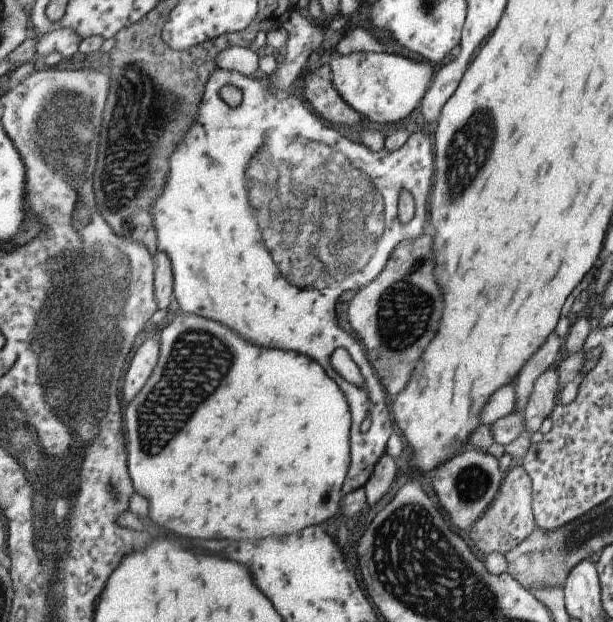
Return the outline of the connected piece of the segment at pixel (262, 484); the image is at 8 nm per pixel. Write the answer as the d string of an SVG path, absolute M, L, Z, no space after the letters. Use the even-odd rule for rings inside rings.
M179 313L161 331L160 360L150 380L144 384L140 394L130 402L128 414L124 412L124 426L128 434L127 468L135 491L149 502L150 519L178 536L198 538L198 540L204 538L254 540L268 536L286 536L304 530L306 526L330 520L338 512L343 496L340 492L350 466L350 426L352 426L348 400L333 377L316 360L308 356L278 348L260 348L238 336L228 326L208 318Z

